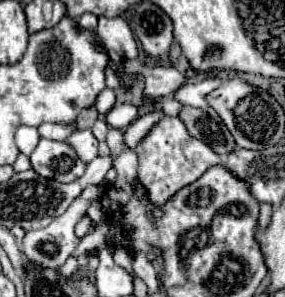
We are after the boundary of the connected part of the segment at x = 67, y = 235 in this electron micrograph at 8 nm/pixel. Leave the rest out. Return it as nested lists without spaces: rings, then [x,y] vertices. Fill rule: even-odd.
[[[93,185],[93,187],[87,187],[87,189],[79,195],[79,199],[77,199],[63,215],[59,215],[57,219],[53,219],[45,229],[27,231],[27,233],[23,235],[23,239],[19,241],[25,259],[27,259],[29,263],[37,265],[37,267],[59,269],[59,267],[67,261],[67,257],[73,253],[73,249],[79,245],[81,239],[77,237],[75,231],[73,231],[73,229],[75,229],[75,223],[77,223],[83,215],[87,215],[87,209],[89,209],[91,201],[95,201],[95,199],[97,199],[97,187],[95,187],[95,185]]]

